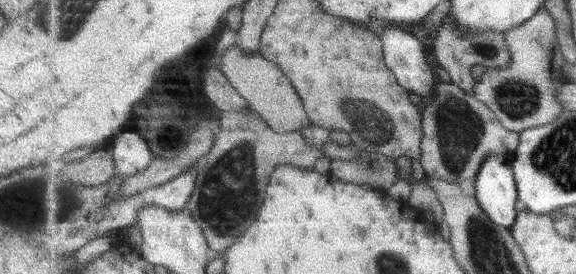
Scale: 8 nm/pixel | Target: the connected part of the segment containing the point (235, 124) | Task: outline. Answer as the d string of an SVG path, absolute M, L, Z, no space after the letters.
M216 110L219 128L210 154L199 166L197 187L186 208L205 232L206 242L214 256L223 256L256 220L265 202L267 184L281 163L312 168L316 160L326 156L322 149L307 143L302 131L276 132L256 111Z

